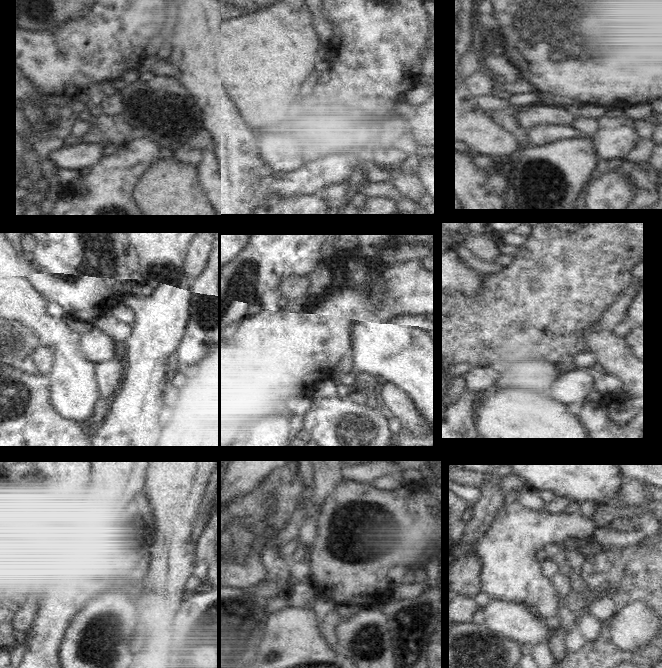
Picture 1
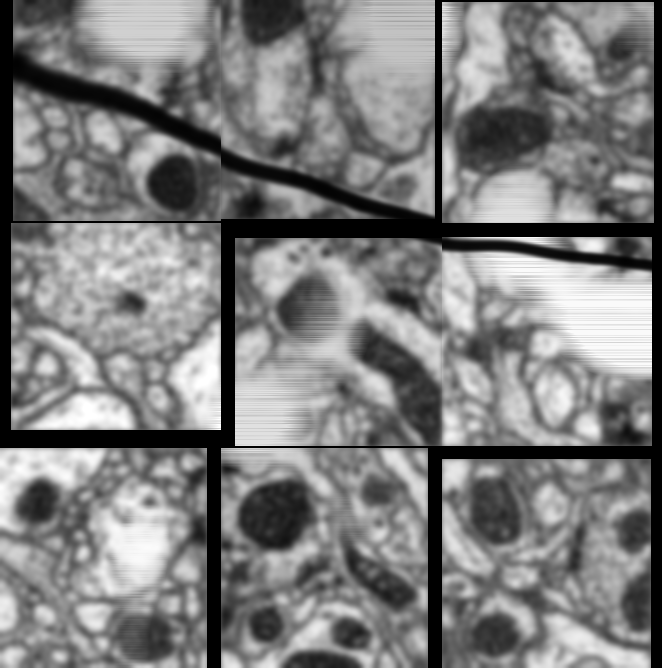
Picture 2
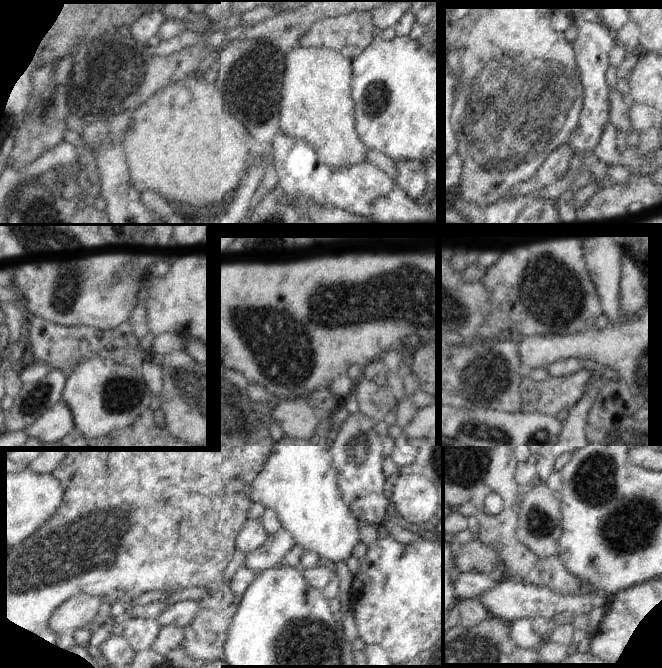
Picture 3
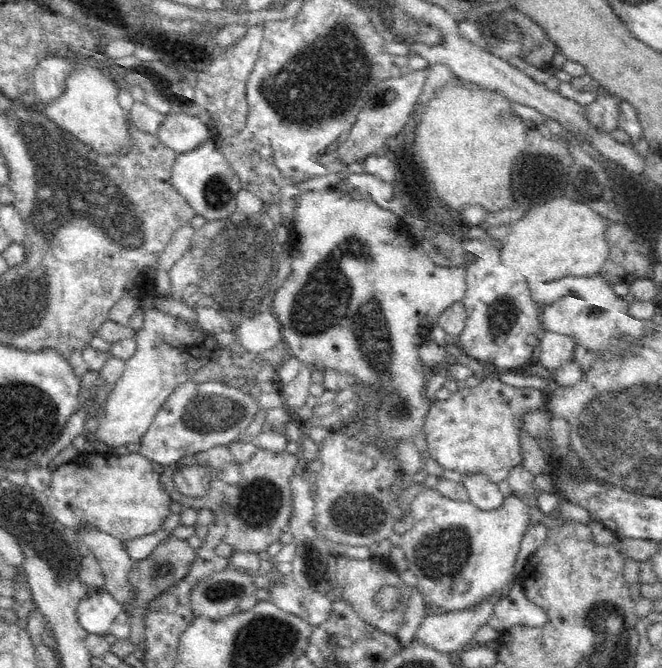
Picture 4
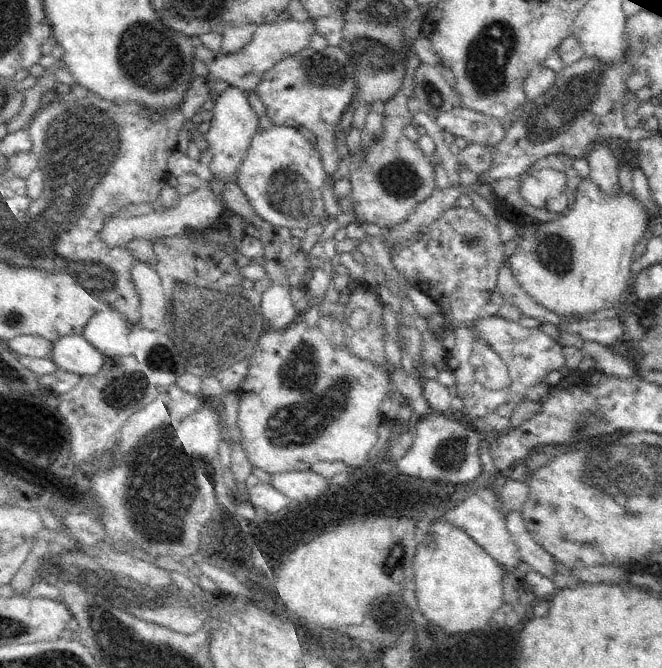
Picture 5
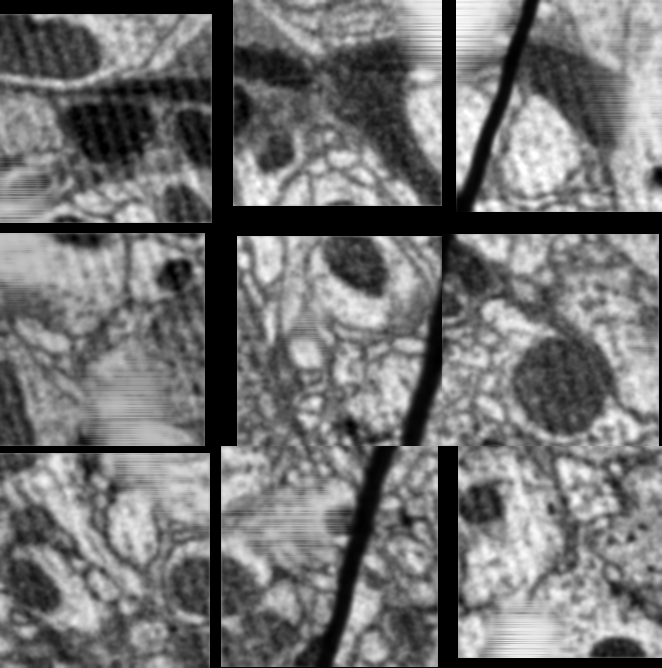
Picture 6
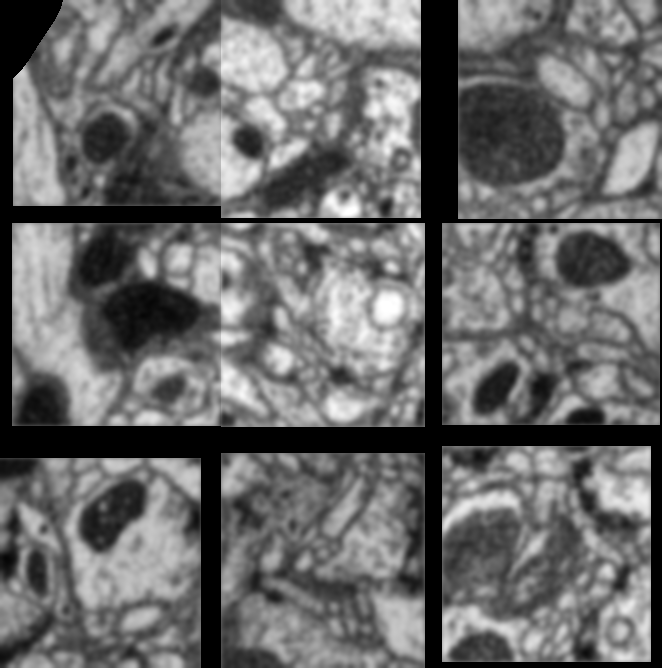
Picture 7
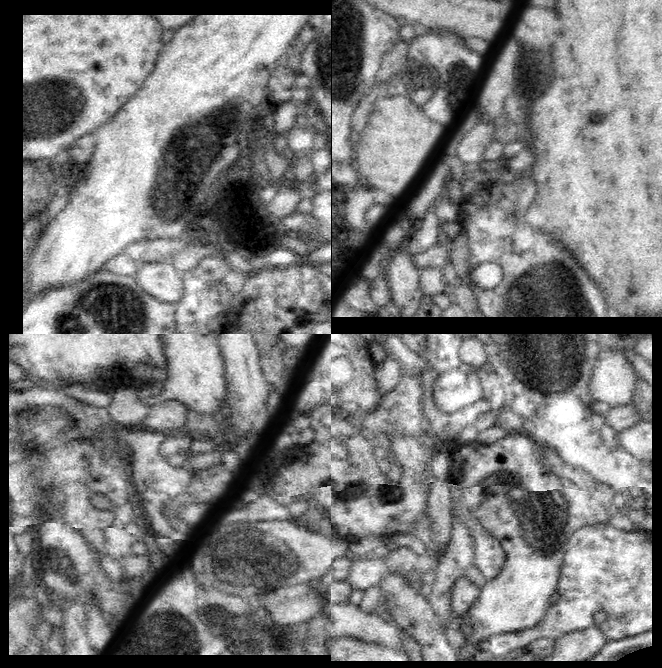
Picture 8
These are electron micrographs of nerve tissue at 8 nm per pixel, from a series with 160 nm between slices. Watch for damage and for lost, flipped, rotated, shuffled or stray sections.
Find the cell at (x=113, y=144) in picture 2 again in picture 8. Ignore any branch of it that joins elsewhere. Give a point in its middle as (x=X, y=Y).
(x=163, y=281)

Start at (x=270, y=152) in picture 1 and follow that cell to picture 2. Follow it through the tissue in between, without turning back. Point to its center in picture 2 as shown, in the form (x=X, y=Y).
(x=361, y=170)

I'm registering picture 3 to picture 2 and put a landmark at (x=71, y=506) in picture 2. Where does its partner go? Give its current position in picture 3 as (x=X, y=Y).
(x=329, y=628)

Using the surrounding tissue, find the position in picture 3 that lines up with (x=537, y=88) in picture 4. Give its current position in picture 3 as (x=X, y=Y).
(x=168, y=66)

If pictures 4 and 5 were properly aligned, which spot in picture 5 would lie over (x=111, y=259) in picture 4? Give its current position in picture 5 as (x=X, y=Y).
(x=117, y=249)

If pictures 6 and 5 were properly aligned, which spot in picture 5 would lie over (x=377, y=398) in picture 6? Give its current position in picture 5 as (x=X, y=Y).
(x=363, y=312)

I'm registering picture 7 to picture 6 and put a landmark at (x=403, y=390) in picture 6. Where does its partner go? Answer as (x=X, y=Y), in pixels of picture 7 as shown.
(x=358, y=305)

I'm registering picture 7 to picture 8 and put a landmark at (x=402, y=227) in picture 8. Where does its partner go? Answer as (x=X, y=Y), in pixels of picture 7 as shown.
(x=313, y=198)

